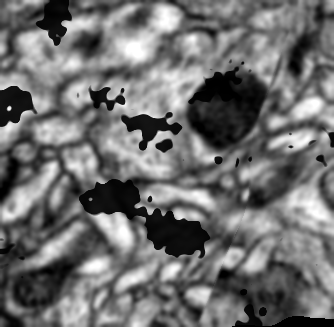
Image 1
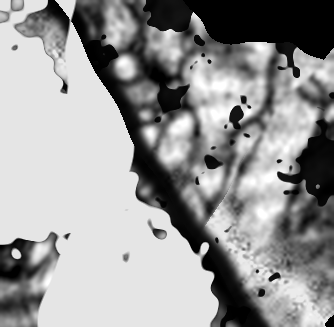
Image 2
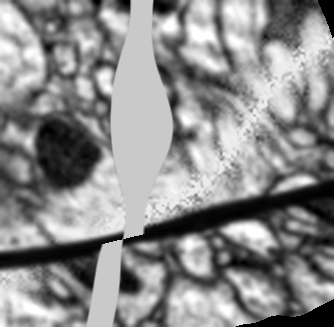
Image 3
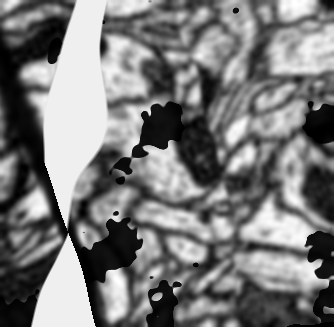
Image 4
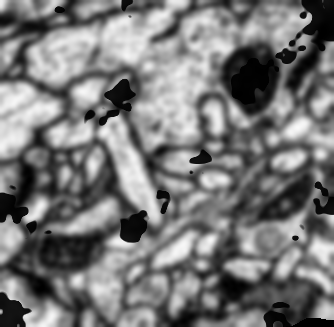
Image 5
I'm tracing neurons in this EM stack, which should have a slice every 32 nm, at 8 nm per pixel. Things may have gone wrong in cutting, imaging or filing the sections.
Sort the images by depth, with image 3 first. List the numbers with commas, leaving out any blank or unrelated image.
3, 4, 1, 5, 2

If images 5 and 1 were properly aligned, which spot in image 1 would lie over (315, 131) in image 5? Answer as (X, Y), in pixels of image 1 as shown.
(325, 113)

